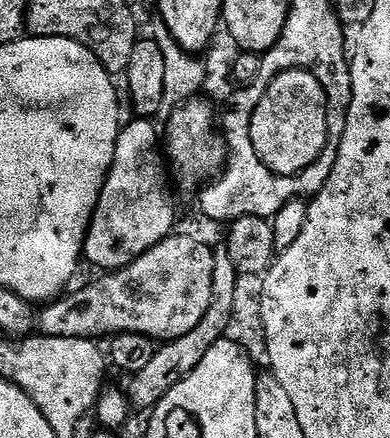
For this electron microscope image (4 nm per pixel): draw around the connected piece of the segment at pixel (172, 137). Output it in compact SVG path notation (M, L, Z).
M193 98L179 105L166 128L166 160L170 165L175 183L192 192L211 184L224 172L229 162L229 146L221 125L218 123L218 112L204 101L204 98Z

